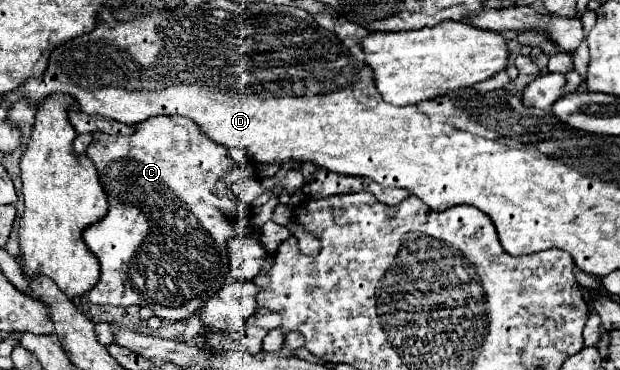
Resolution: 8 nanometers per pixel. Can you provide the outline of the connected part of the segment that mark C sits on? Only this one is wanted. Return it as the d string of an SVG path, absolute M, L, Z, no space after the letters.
M165 115L151 117L151 119L135 125L135 133L129 135L129 137L95 133L93 143L87 149L87 157L95 163L101 187L105 189L107 199L109 199L109 213L97 225L87 227L85 233L83 233L83 239L85 239L87 247L95 253L95 257L101 263L101 277L95 283L95 289L89 291L89 301L99 303L99 305L121 305L121 307L139 305L139 307L149 307L149 309L155 311L155 315L159 319L171 321L171 323L191 317L195 311L199 311L205 305L205 301L209 301L209 297L213 297L213 293L217 293L217 289L221 289L227 283L227 277L229 277L229 249L227 249L227 243L229 243L229 239L231 237L250 235L251 230L247 230L251 229L249 221L245 223L237 219L237 217L246 217L249 220L251 216L251 213L249 213L250 208L241 207L237 197L233 197L233 193L231 193L231 185L237 179L243 177L241 167L229 157L227 147L217 145L209 137L205 137L197 129L197 125L193 125L191 119L187 119L187 117L165 117Z

